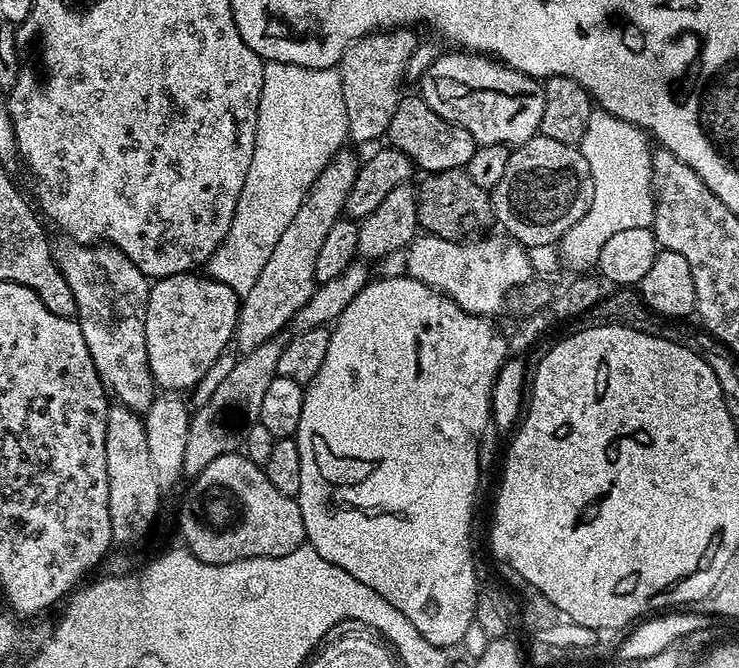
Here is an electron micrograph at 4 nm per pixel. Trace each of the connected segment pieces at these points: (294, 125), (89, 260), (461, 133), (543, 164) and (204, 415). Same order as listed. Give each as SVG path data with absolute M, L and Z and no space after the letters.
M265 63L262 94L258 102L254 158L250 158L250 170L236 203L230 230L223 242L216 247L214 255L208 259L207 275L230 286L230 290L243 298L250 286L258 282L262 266L266 266L274 246L278 246L278 238L282 238L286 226L290 226L290 218L298 214L298 206L302 206L314 178L322 174L326 162L330 162L330 158L334 158L334 154L345 147L348 139L346 98L342 98L342 78L336 68L303 68L293 64Z
M72 242L67 246L69 248L64 248L61 252L59 249L58 263L60 273L66 278L70 290L74 290L75 319L82 330L82 338L86 338L86 350L90 350L90 358L98 370L100 380L105 389L114 397L115 403L143 414L147 412L154 399L154 391L152 392L154 381L146 350L149 277L144 276L142 270L138 270L138 266L134 266L134 262L126 258L126 254L122 254L107 242L90 244Z
M405 95L399 106L394 110L394 118L390 118L390 126L386 133L391 147L402 150L411 158L417 169L425 168L425 173L431 174L464 168L478 147L476 139L469 132L462 130L462 126L451 124L443 120L419 95Z
M536 135L533 140L527 140L519 145L509 155L506 174L502 174L502 182L491 189L492 210L497 225L501 224L503 231L525 249L544 248L547 244L555 245L586 214L594 194L594 178L590 174L590 166L586 166L586 158L582 158L579 147L562 142L554 142L554 138Z
M278 335L262 342L262 346L254 346L254 350L243 353L239 357L241 360L217 382L212 397L201 406L200 413L191 417L183 469L189 477L206 470L214 458L241 447L248 428L259 421L262 398L277 375L278 358L282 358L285 343L285 337Z

